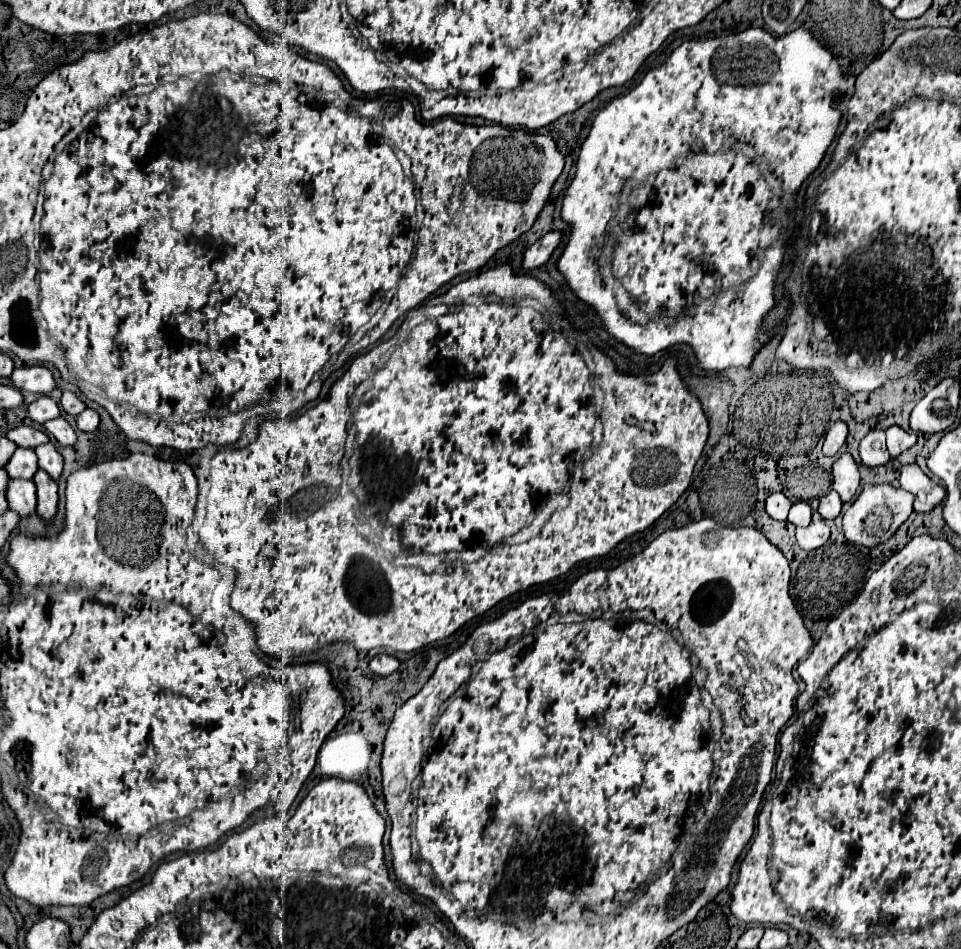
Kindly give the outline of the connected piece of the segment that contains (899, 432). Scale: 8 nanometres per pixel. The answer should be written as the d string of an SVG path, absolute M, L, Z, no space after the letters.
M900 426L888 428L886 438L888 438L888 452L890 452L892 458L896 458L898 454L902 454L904 450L908 450L908 448L912 448L916 444L916 434L906 432Z

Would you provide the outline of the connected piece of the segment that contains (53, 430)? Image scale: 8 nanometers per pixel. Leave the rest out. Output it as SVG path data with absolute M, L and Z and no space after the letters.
M64 416L48 420L44 426L46 426L48 434L52 434L62 446L70 446L70 444L76 442L76 432L74 432L72 424Z

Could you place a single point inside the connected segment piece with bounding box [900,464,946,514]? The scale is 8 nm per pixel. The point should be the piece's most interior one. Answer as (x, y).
(928, 494)

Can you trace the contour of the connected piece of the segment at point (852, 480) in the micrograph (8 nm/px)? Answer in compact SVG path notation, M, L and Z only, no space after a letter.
M844 452L832 466L832 488L840 494L842 502L850 502L858 490L860 484L860 472L858 472L858 464L854 462L854 458Z

